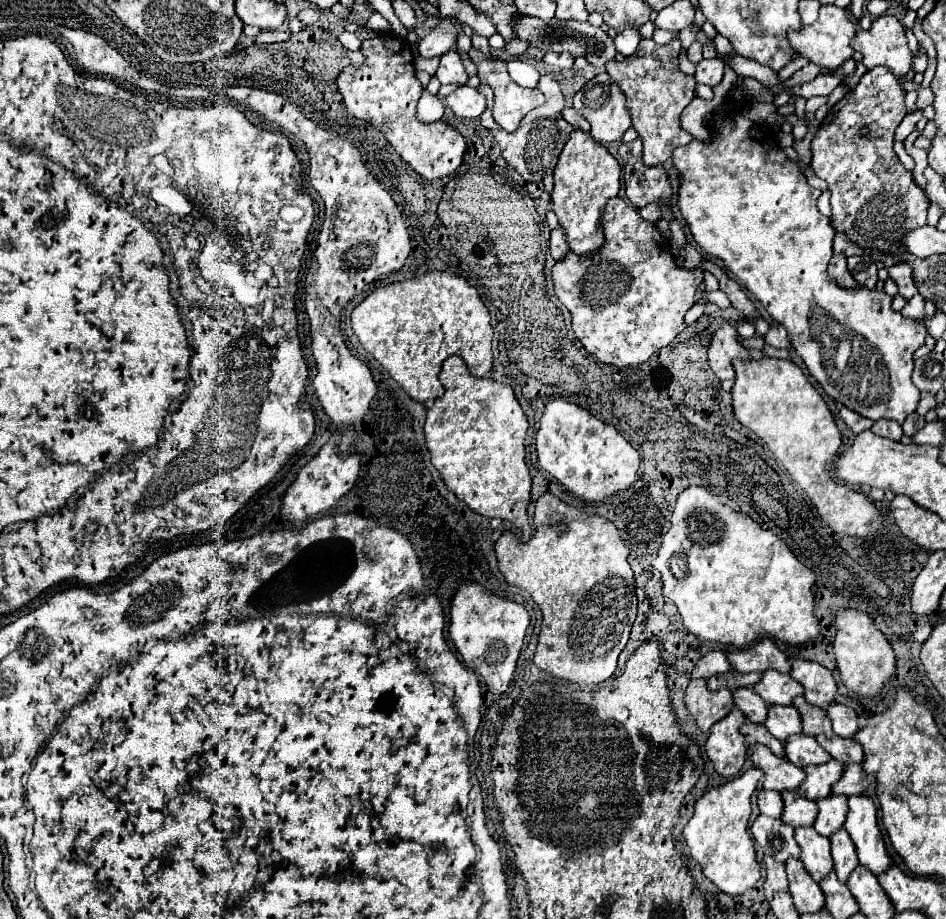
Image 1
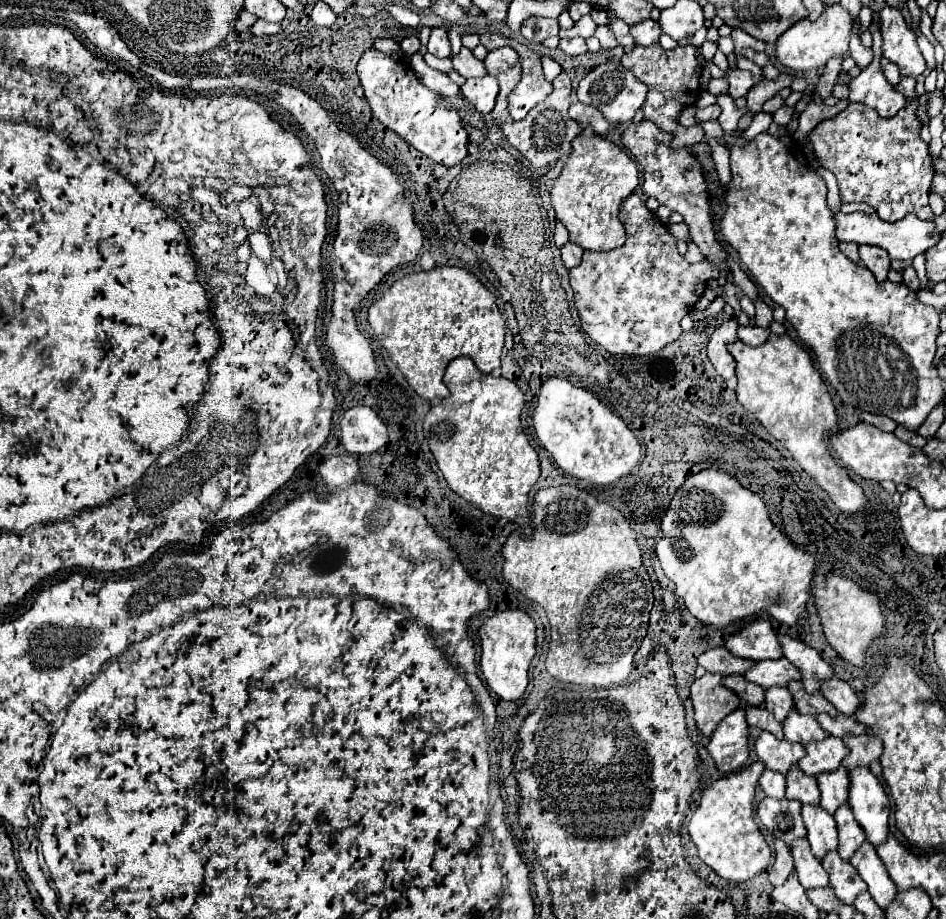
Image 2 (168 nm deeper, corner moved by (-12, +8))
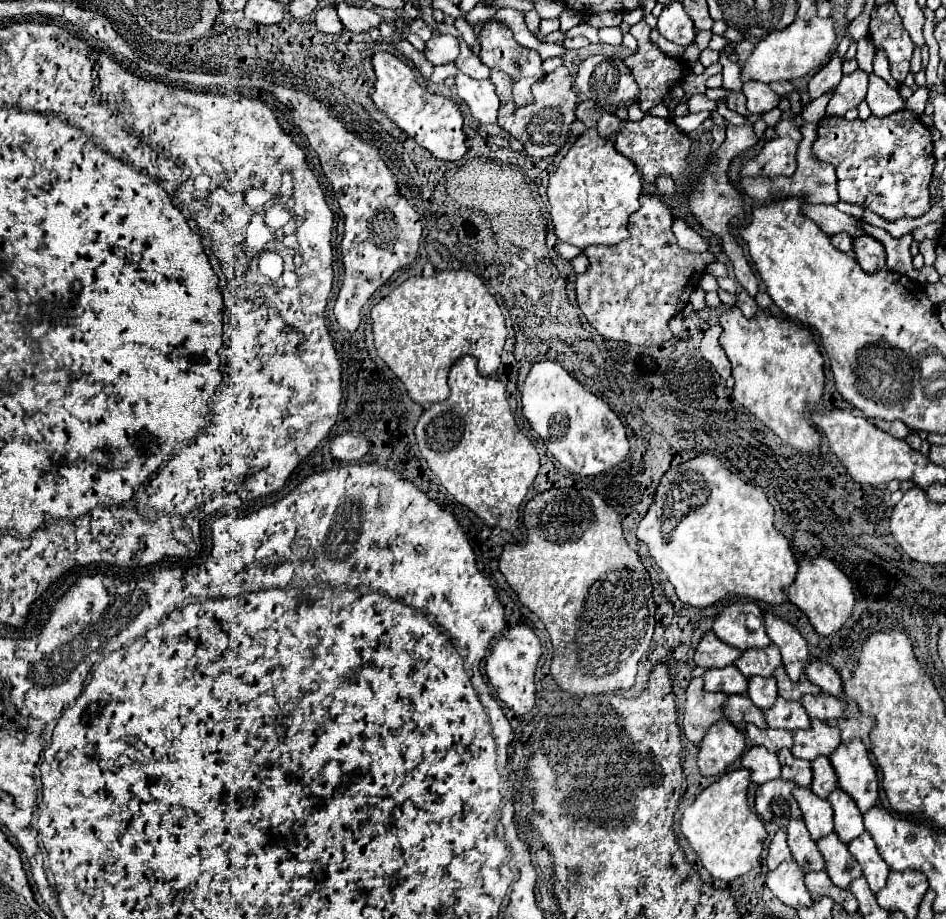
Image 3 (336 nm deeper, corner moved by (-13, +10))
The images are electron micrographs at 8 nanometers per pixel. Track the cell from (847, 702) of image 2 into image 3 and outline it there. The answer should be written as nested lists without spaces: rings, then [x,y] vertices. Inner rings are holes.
[[[812,657],[810,663],[806,665],[804,673],[806,673],[806,677],[808,677],[814,685],[818,685],[824,693],[836,695],[836,697],[844,699],[842,679],[840,679],[840,675],[838,675],[828,663],[822,663],[822,661],[818,661],[816,657]]]

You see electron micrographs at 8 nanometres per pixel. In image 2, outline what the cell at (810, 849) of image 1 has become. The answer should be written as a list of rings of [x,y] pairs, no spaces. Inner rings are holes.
[[[803,805],[803,821],[811,851],[817,859],[823,859],[829,851],[837,849],[837,825],[825,809],[819,805]]]

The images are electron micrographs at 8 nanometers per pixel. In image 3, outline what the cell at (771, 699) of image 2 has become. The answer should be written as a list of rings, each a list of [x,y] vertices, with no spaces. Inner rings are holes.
[[[750,677],[748,679],[748,697],[756,707],[768,709],[772,705],[772,701],[778,697],[774,677]]]

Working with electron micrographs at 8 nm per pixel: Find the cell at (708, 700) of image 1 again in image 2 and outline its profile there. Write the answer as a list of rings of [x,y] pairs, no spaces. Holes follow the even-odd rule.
[[[705,673],[691,685],[691,701],[695,709],[695,721],[703,735],[711,735],[719,721],[735,711],[741,701],[739,697],[721,683],[721,675]]]

